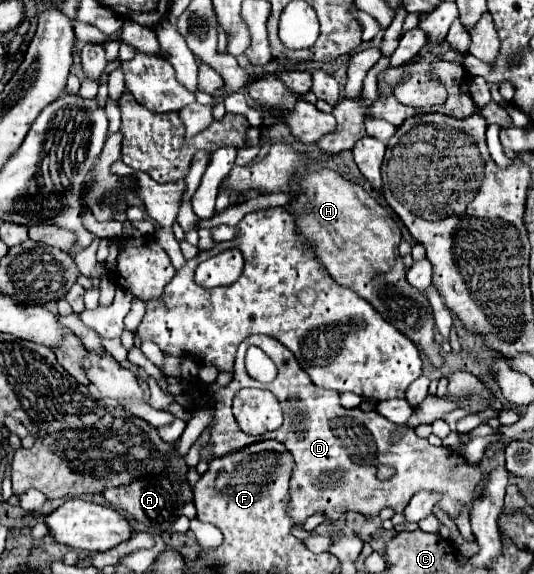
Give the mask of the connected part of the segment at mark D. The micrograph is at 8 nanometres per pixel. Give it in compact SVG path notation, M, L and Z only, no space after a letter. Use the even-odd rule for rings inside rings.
M258 334L242 340L236 354L236 370L232 382L226 388L216 388L214 384L202 388L198 406L210 408L214 416L210 436L210 442L214 446L212 458L224 456L230 450L244 448L264 438L276 438L292 452L296 468L290 480L290 516L296 524L304 524L304 520L316 512L324 512L326 520L336 520L348 510L364 516L378 516L382 508L402 512L410 498L422 490L442 494L442 498L438 500L438 508L446 512L450 520L456 520L464 510L472 512L476 488L482 486L486 480L480 464L470 464L468 460L464 460L462 454L452 452L450 448L430 446L430 442L426 438L416 436L412 428L402 428L378 414L376 410L362 412L360 408L342 408L338 404L338 394L312 384L310 376L300 368L294 354L272 336ZM248 346L262 348L274 360L278 376L270 384L264 384L264 388L272 390L284 408L284 424L280 426L280 430L266 432L260 436L250 436L242 432L232 414L232 398L240 388L260 388L260 382L250 378L244 366ZM398 428L402 430L402 436L400 440L392 442L390 438ZM378 466L394 468L394 476L386 482L378 480Z

